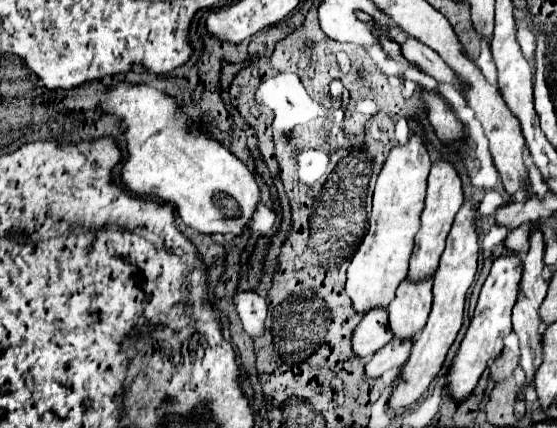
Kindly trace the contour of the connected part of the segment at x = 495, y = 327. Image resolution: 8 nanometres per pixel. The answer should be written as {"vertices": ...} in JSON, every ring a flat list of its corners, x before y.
{"vertices":[[519,254,501,256,493,262,493,268,481,288,471,326,469,326,469,330,461,342,461,348,449,368,449,374,447,374,447,388,451,392,451,398,455,398,455,400,469,398,473,388,477,386,483,370,487,368,489,358,497,358,501,354,503,338,511,332,511,310,517,302,521,274,523,274,523,270,521,270]]}

